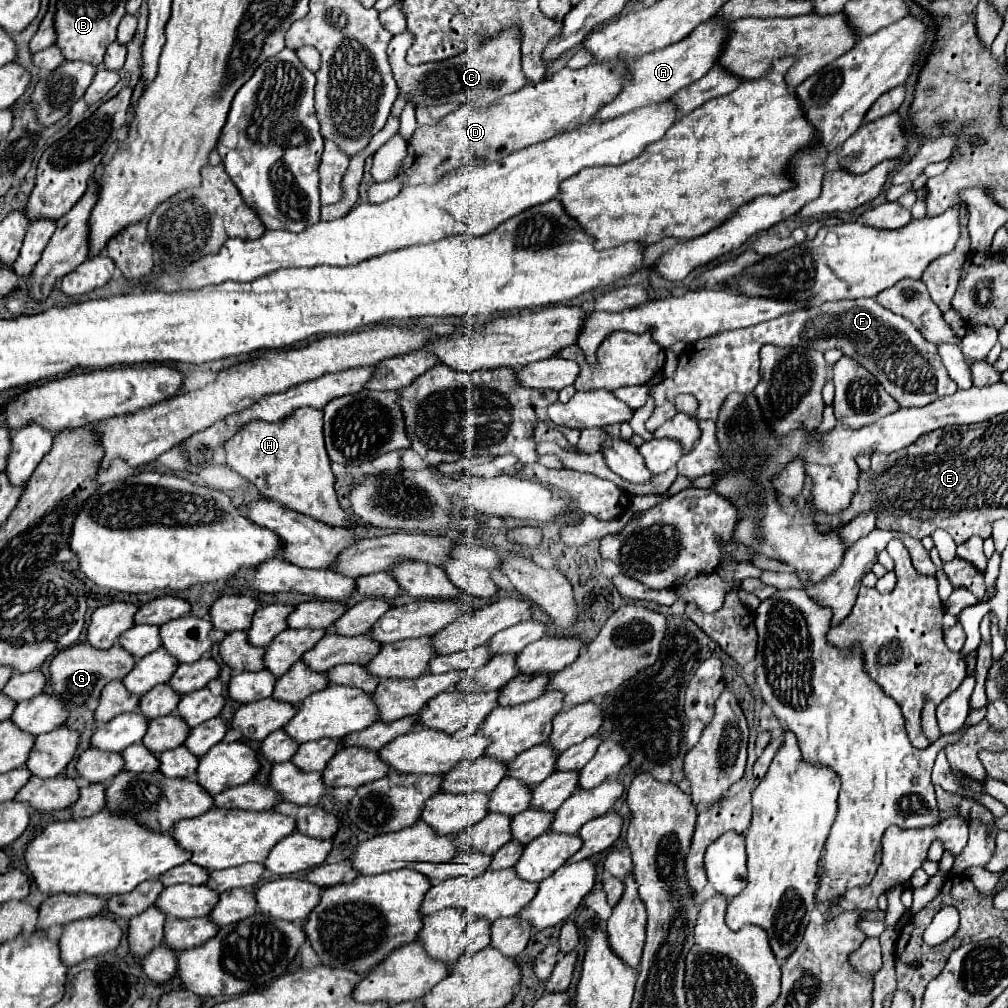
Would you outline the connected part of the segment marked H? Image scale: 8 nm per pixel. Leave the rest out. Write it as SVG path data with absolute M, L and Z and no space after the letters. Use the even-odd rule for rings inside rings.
M302 408L282 422L250 422L226 442L226 464L252 482L268 500L276 500L294 512L326 522L328 526L358 526L338 502L334 474L324 448L322 410Z

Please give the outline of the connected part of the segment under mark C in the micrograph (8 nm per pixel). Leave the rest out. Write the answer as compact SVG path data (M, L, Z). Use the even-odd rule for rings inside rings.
M516 26L510 30L502 30L502 34L496 34L494 38L480 42L478 46L458 54L456 58L442 60L440 64L410 66L406 62L406 50L410 48L412 40L414 36L408 30L404 30L402 34L396 34L388 46L388 58L400 92L408 94L408 100L414 106L420 106L420 104L432 106L432 104L446 104L446 102L454 102L454 104L478 102L480 106L486 106L526 86L526 76L520 68L522 34L518 34Z

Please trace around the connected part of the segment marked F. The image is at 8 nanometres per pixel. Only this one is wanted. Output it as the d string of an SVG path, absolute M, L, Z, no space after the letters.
M874 298L826 302L808 310L794 310L794 314L784 314L782 318L774 318L758 326L728 330L686 346L678 356L678 368L674 376L664 378L652 388L654 412L646 420L646 430L654 432L660 424L678 414L678 394L692 394L698 400L694 414L696 420L716 422L718 410L722 408L722 402L726 402L728 394L754 392L756 384L760 382L758 352L764 344L774 344L778 348L804 346L822 352L840 348L846 356L858 360L866 370L870 370L900 406L926 406L936 398L954 394L958 390L956 382L946 374L942 358L938 358L936 346L922 338L920 330L914 328L912 322L882 308Z

